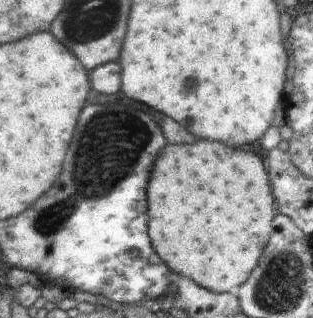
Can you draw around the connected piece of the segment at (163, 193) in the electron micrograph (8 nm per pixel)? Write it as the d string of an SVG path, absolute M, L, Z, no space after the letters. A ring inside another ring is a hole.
M213 140L167 146L163 156L155 162L147 198L151 220L149 238L159 258L173 275L187 276L195 280L195 284L216 293L231 293L249 278L267 246L272 220L277 214L268 172L259 156Z

